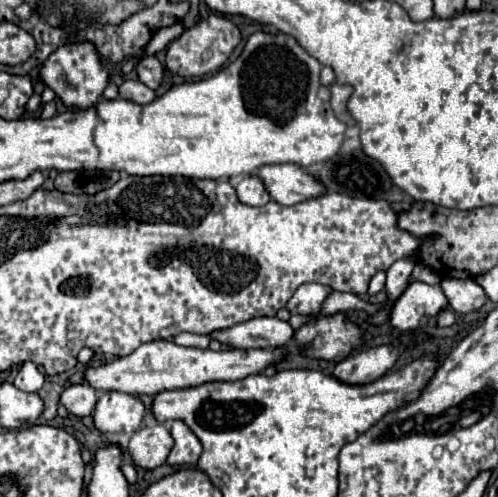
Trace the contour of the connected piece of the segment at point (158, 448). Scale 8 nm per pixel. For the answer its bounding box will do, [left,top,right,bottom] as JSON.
[128,424,174,470]

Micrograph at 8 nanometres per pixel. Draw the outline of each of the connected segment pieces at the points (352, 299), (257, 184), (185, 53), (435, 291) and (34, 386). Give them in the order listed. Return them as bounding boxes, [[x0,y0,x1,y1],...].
[[324,292,366,314],[236,176,270,206],[166,14,242,78],[390,282,448,332],[14,362,44,392]]

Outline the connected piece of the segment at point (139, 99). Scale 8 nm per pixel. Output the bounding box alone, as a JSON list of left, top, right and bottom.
[120,80,156,104]

